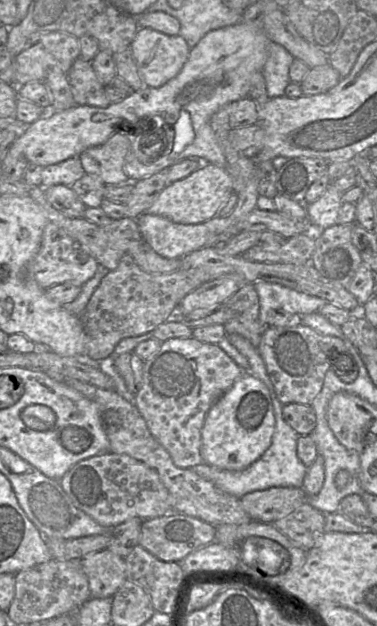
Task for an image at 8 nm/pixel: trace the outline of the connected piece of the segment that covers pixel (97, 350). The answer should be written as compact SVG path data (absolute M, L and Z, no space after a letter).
M130 256L123 257L117 269L103 277L81 316L85 331L84 355L90 361L101 361L121 340L152 332L174 317L180 302L197 287L196 281L180 270L151 274L137 266Z

